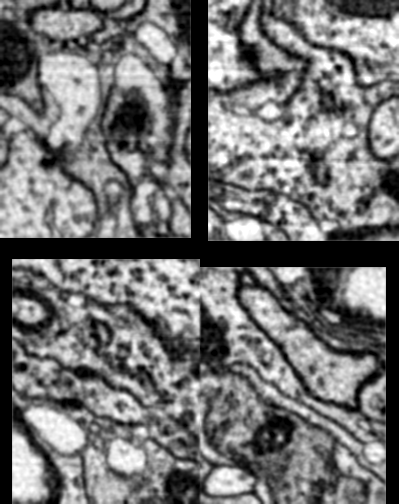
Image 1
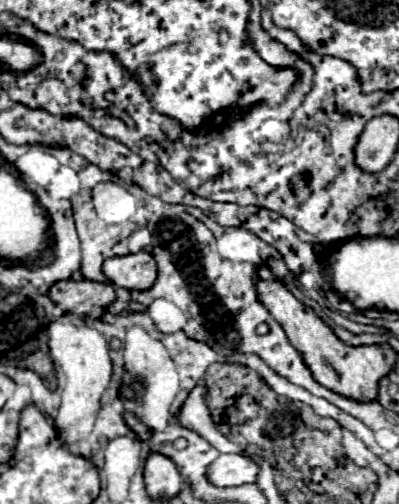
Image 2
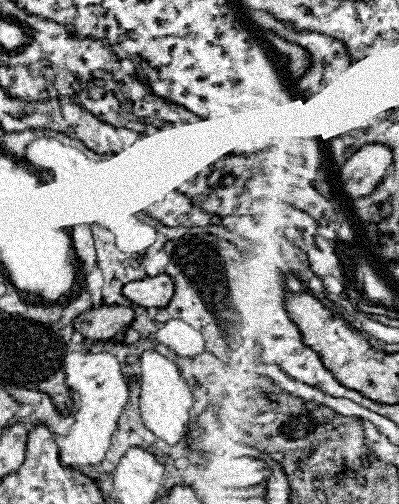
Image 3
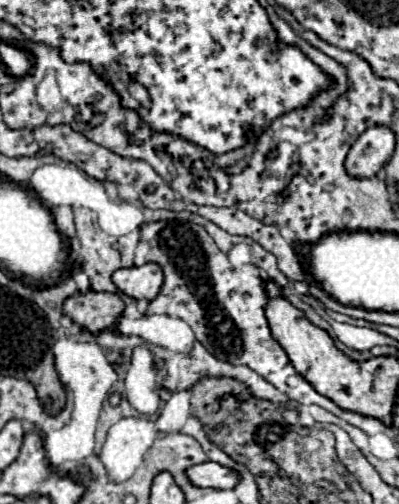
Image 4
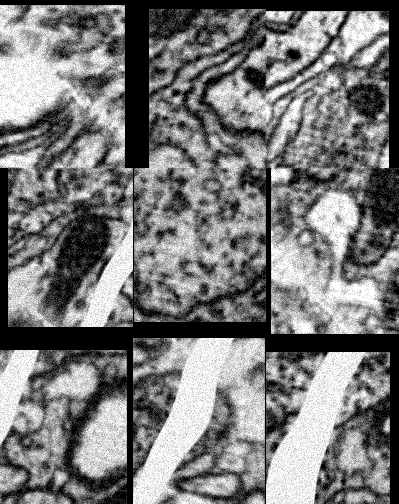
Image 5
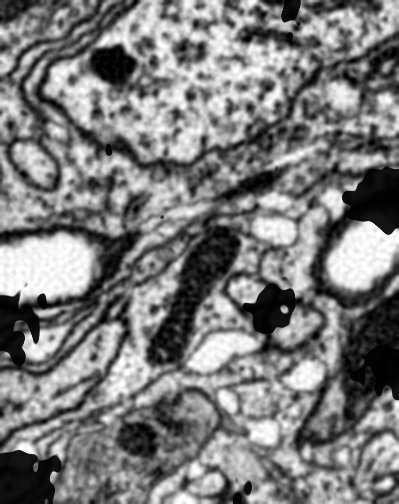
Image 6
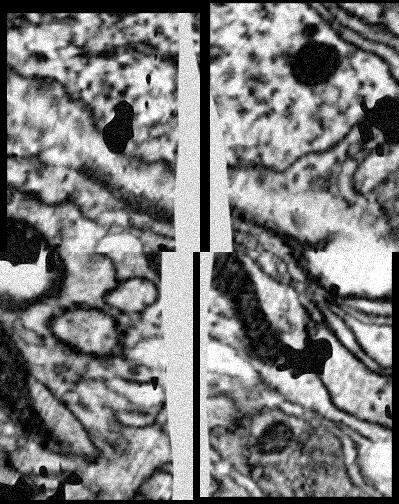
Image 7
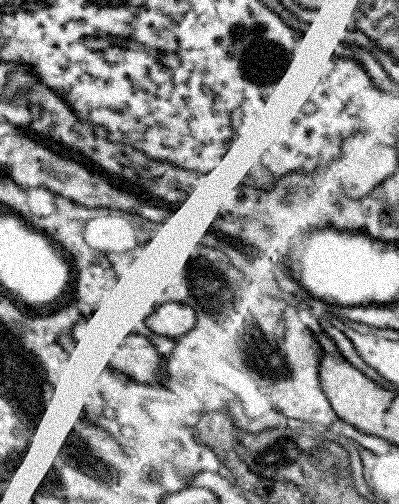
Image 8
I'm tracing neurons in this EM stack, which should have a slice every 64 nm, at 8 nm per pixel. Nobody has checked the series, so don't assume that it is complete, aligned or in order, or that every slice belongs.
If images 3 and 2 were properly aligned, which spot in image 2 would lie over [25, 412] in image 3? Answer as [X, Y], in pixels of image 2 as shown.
[16, 400]

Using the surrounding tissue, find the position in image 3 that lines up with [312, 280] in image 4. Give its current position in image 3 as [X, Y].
[343, 282]

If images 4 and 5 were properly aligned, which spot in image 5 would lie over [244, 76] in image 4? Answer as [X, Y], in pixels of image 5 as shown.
[147, 230]

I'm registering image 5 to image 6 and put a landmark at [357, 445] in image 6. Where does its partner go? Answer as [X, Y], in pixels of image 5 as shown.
[384, 286]

